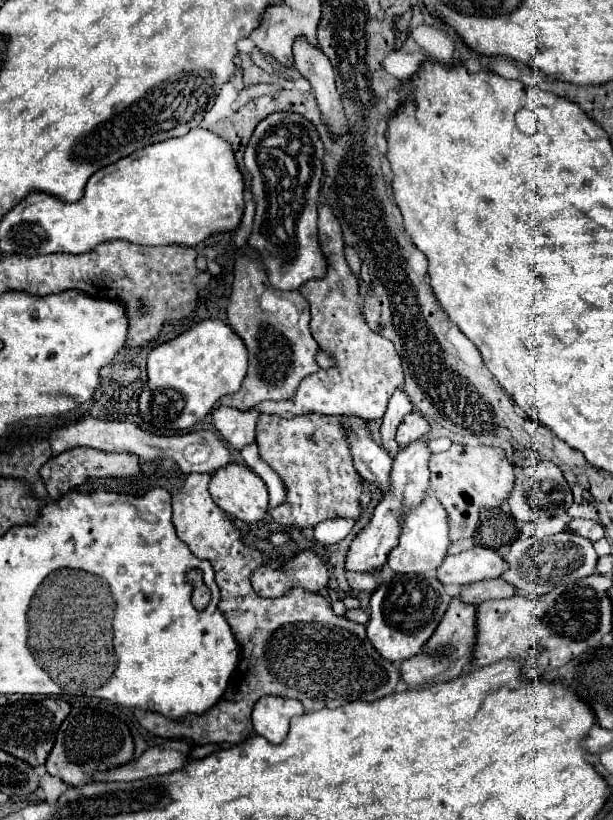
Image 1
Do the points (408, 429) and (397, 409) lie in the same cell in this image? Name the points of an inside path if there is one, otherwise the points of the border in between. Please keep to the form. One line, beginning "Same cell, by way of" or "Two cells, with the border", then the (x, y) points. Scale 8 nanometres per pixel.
Two cells, with the border (400, 447), (395, 440), (395, 434), (397, 433), (398, 425), (402, 422), (402, 419), (408, 413), (411, 413), (413, 410)

